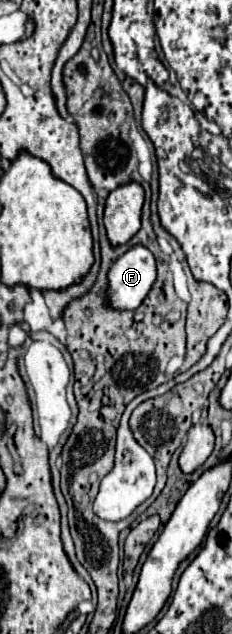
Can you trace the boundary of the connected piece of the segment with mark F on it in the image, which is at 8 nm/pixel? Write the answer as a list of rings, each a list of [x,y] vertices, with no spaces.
[[[144,245],[130,247],[108,271],[108,301],[116,309],[136,309],[156,281],[156,259]]]

